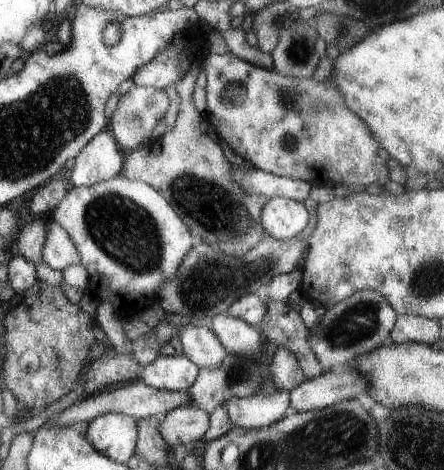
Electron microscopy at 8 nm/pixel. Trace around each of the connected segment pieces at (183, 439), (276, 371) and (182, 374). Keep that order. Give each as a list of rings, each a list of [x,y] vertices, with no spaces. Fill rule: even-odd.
[[[188,404],[173,408],[162,416],[159,431],[168,448],[185,444],[191,447],[203,439],[209,428],[209,414]]]
[[[277,347],[271,358],[271,379],[278,391],[288,391],[305,380],[298,359],[287,348]]]
[[[184,355],[161,356],[158,357],[152,364],[145,366],[143,371],[138,372],[138,376],[142,383],[157,389],[168,389],[171,391],[185,391],[194,384],[198,378],[200,367],[196,366],[191,360],[188,360]]]

